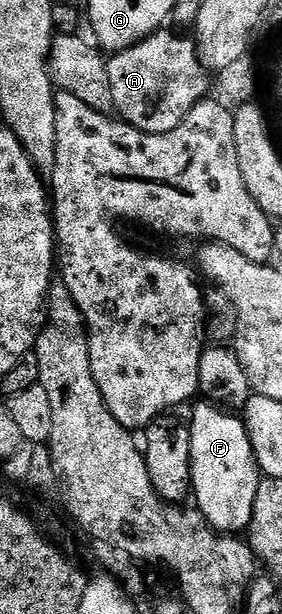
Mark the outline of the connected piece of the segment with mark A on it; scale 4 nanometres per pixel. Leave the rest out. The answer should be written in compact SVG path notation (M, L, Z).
M166 32L153 33L106 62L117 116L142 133L167 133L180 127L192 107L209 94L212 77L200 63L198 46L189 36Z

